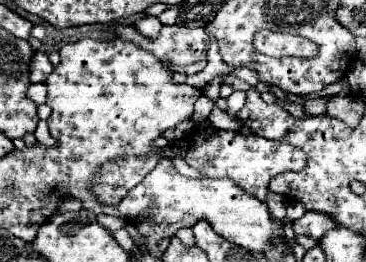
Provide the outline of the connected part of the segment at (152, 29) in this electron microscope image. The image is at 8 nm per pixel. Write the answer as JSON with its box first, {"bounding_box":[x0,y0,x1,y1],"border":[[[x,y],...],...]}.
{"bounding_box":[133,16,161,40],"border":[[[155,16],[139,18],[133,26],[135,26],[135,30],[137,30],[141,36],[145,36],[145,38],[149,38],[149,40],[155,40],[155,38],[159,36],[159,30],[161,30],[161,22],[159,22],[159,18],[155,18]]]}

